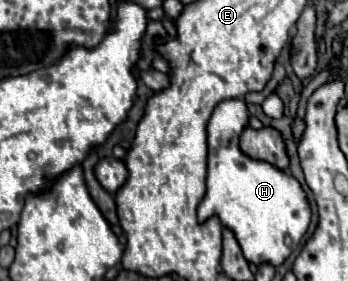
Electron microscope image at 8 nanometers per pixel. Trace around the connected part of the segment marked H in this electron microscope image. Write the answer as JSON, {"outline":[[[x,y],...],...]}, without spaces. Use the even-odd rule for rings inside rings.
{"outline":[[[226,99],[216,105],[206,127],[206,195],[198,205],[198,219],[206,221],[210,215],[218,215],[222,225],[234,231],[248,261],[280,265],[304,237],[312,211],[306,193],[294,177],[270,163],[248,159],[240,151],[238,139],[248,127],[248,119],[250,113],[244,99]]]}

